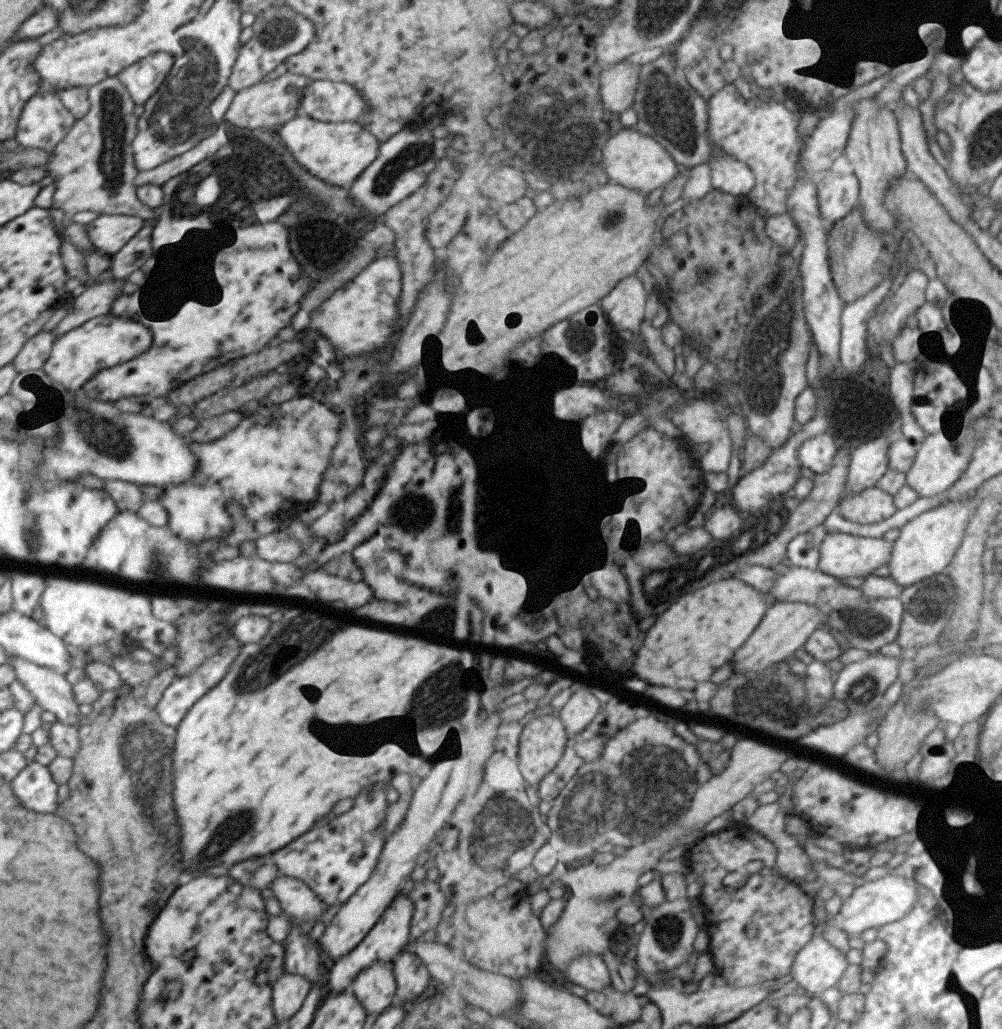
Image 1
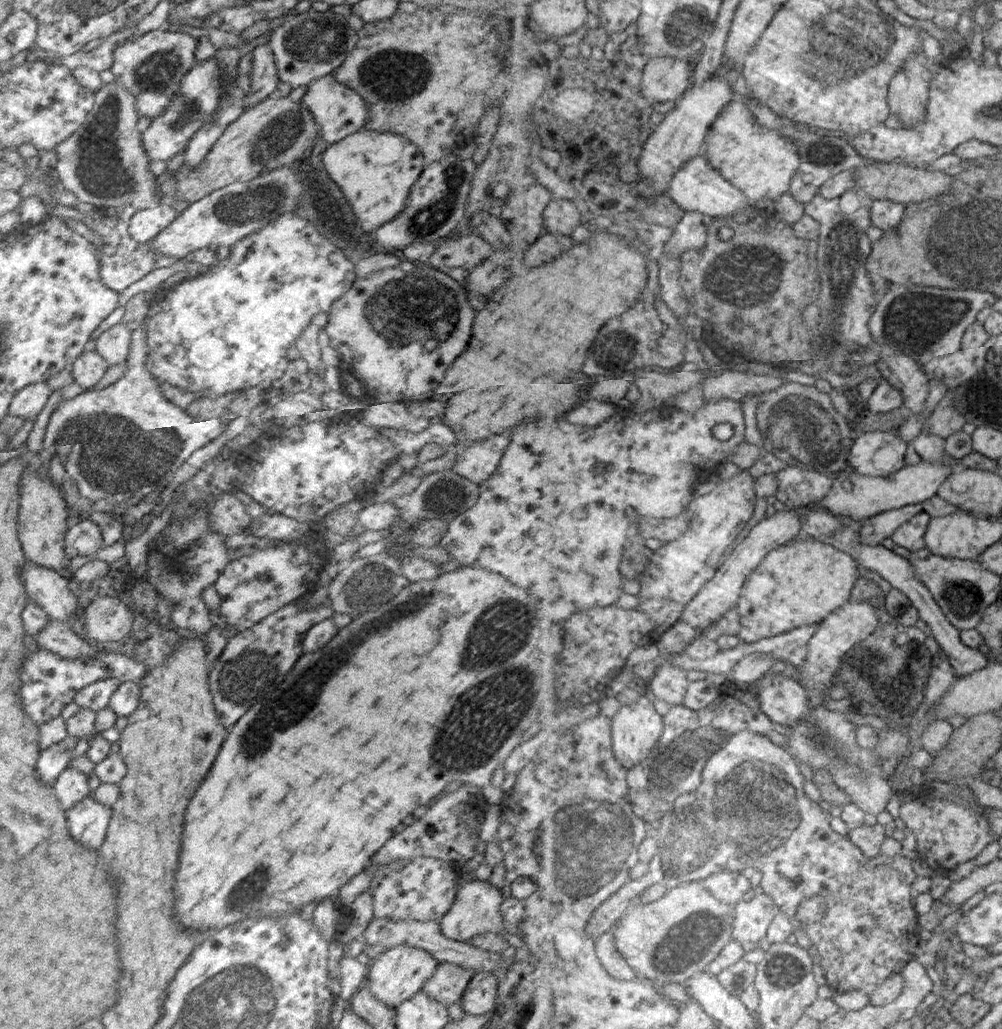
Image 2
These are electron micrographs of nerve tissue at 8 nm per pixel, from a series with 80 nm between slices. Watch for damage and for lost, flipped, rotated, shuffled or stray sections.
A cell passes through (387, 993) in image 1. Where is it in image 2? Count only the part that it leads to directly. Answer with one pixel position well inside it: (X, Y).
(447, 984)

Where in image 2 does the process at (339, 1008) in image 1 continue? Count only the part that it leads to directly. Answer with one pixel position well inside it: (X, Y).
(417, 1021)

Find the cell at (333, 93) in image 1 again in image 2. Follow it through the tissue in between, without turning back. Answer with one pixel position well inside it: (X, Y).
(337, 112)

